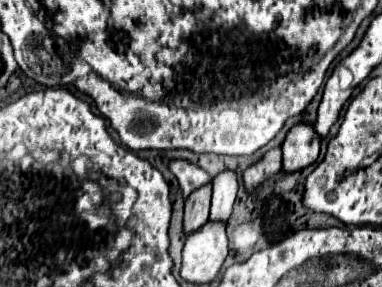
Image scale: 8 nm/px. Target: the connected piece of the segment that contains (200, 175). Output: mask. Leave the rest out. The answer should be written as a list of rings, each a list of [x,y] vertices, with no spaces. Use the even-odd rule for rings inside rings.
[[[174,160],[174,162],[170,164],[170,170],[172,170],[172,174],[178,178],[178,182],[180,182],[180,190],[182,190],[184,200],[186,200],[196,188],[202,188],[204,184],[210,184],[210,180],[212,180],[202,168],[198,168],[198,166],[192,164],[192,162],[186,162],[186,160]]]

